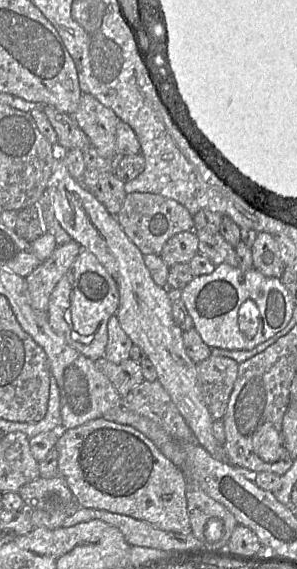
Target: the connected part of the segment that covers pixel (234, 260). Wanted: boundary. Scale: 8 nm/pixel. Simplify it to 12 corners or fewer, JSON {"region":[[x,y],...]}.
{"region":[[193,230],[199,252],[214,266],[239,266],[239,258],[220,232]]}

